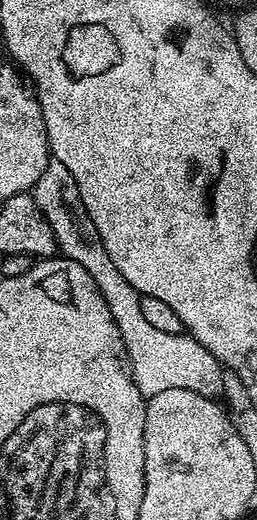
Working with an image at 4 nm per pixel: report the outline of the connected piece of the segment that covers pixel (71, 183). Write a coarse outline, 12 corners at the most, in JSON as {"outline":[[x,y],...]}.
{"outline":[[64,166],[30,191],[57,251],[82,264],[122,332],[147,400],[213,400],[225,367],[191,334],[142,317]]}

